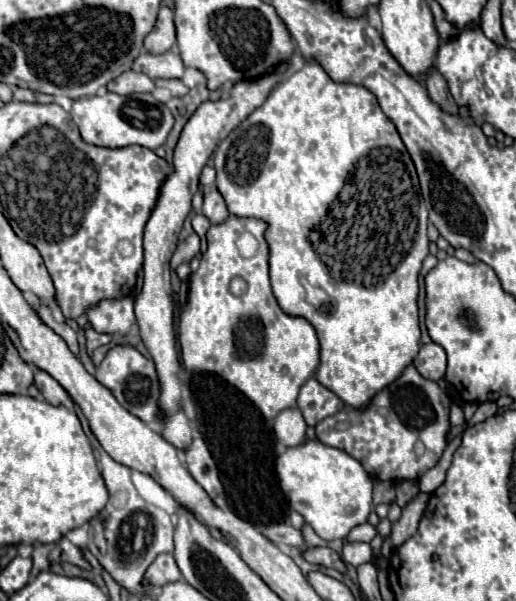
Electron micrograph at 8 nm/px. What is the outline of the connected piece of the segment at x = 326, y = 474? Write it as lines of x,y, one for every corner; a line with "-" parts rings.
308,440
306,444
288,448
276,460
276,472
290,506
300,512
314,532
324,540
344,538
354,526
364,524
374,508
372,478
362,464
346,452
318,440

